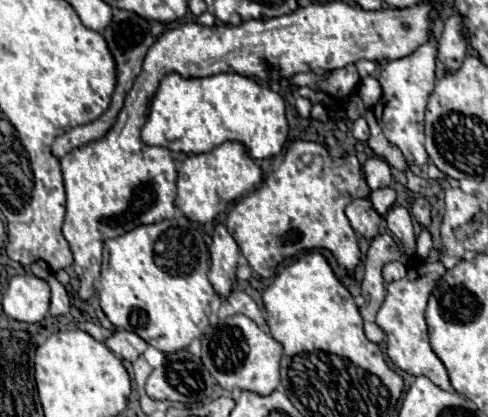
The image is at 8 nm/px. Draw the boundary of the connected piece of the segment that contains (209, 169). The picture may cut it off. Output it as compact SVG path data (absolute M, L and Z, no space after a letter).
M223 142L221 146L213 148L211 152L191 154L179 166L177 178L177 200L175 204L183 210L189 220L195 222L211 222L217 214L227 210L227 204L241 198L251 188L263 182L261 166L247 154L245 144L241 142Z

